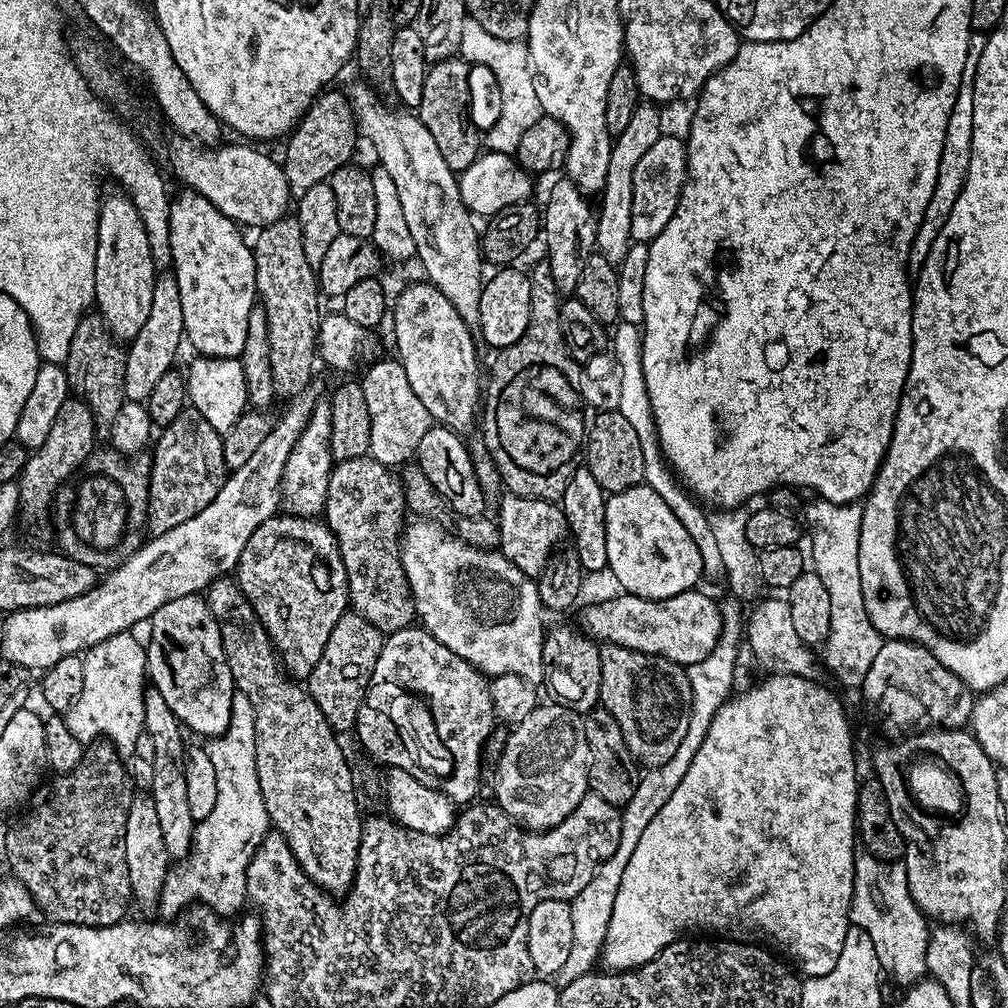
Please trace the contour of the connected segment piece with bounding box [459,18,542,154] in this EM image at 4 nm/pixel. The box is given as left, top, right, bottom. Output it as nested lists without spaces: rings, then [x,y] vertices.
[[[465,19],[462,26],[462,42],[459,55],[467,60],[469,65],[481,64],[486,71],[492,72],[496,84],[500,87],[500,113],[496,121],[483,133],[482,140],[489,152],[515,153],[518,142],[522,142],[522,134],[534,126],[541,116],[536,77],[528,63],[528,45],[519,40],[503,40],[494,38],[494,34],[482,30],[478,22]]]

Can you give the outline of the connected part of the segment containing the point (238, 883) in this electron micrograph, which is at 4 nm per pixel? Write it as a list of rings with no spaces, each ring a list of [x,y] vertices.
[[[236,692],[233,695],[230,726],[206,749],[217,774],[217,802],[209,816],[196,825],[190,853],[192,864],[184,862],[173,867],[165,878],[163,907],[169,910],[173,904],[180,904],[180,900],[187,900],[191,905],[188,896],[193,896],[196,902],[204,896],[199,902],[201,905],[212,900],[208,908],[219,917],[229,918],[243,911],[241,908],[248,900],[246,874],[253,848],[270,832],[268,811],[262,802],[256,769],[254,706],[250,706],[250,698],[246,698],[246,694]]]

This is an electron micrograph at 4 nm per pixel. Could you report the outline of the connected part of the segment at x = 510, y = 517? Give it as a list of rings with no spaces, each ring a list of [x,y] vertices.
[[[511,494],[501,495],[500,498],[499,551],[503,552],[504,557],[510,562],[514,562],[514,566],[522,570],[522,574],[533,578],[539,577],[550,561],[548,544],[560,544],[563,540],[565,543],[569,535],[563,507],[551,500],[532,499]]]

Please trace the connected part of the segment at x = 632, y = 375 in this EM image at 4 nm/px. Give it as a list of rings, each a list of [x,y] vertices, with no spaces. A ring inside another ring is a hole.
[[[623,322],[617,323],[616,326],[614,357],[620,370],[622,384],[618,411],[622,414],[622,418],[626,418],[626,422],[630,422],[630,427],[638,434],[638,443],[642,446],[642,458],[644,459],[644,483],[648,485],[650,490],[654,490],[654,494],[658,494],[658,498],[662,498],[662,502],[666,502],[666,506],[670,506],[674,518],[678,518],[678,522],[682,522],[682,527],[688,531],[690,538],[694,538],[694,546],[698,546],[698,554],[702,556],[704,576],[707,579],[720,580],[725,573],[722,557],[718,554],[717,540],[714,539],[713,531],[710,530],[708,525],[708,514],[703,507],[698,506],[697,501],[693,499],[676,473],[668,467],[668,462],[664,459],[664,452],[660,449],[660,440],[656,436],[656,423],[654,422],[650,398],[646,390],[646,378],[642,374],[641,329],[635,324],[625,324]]]

